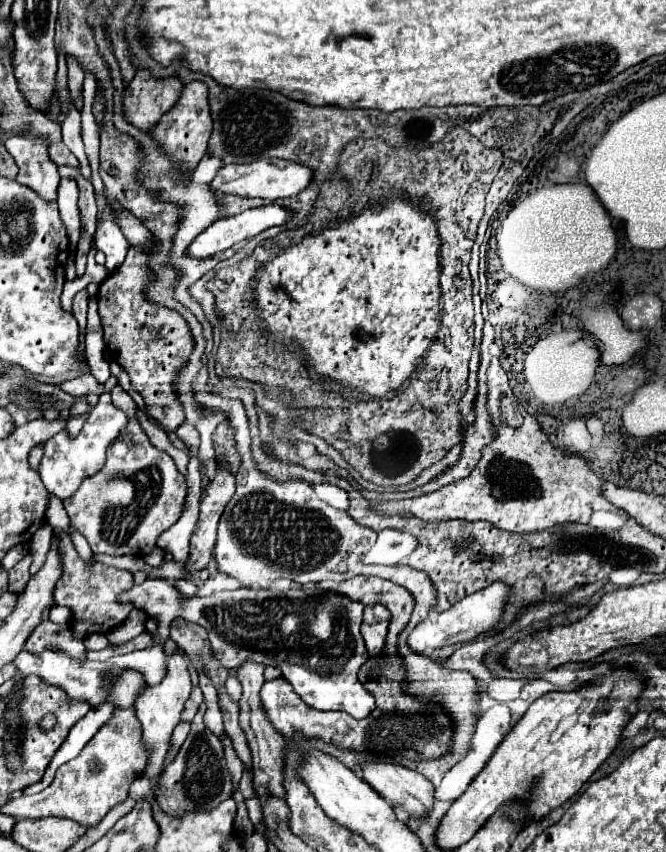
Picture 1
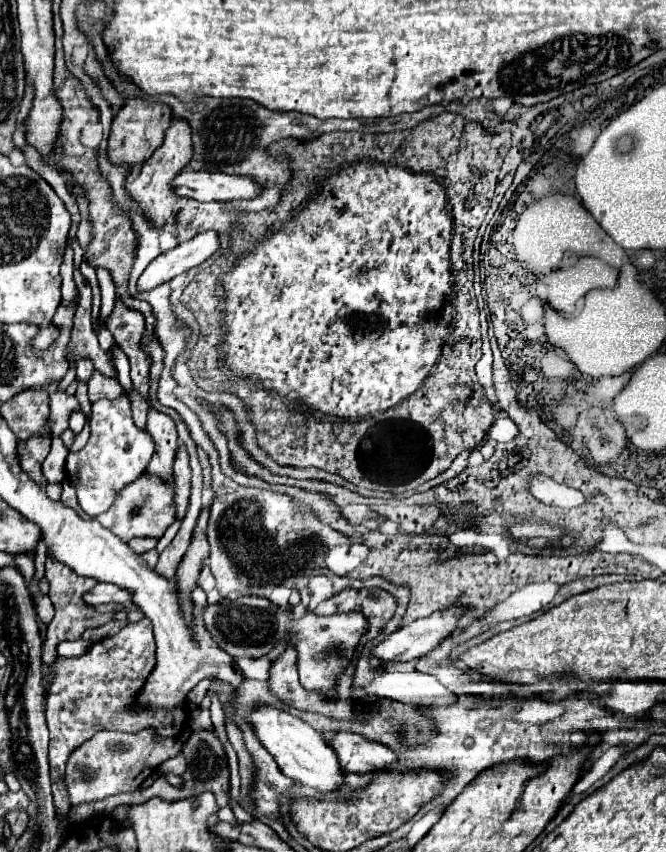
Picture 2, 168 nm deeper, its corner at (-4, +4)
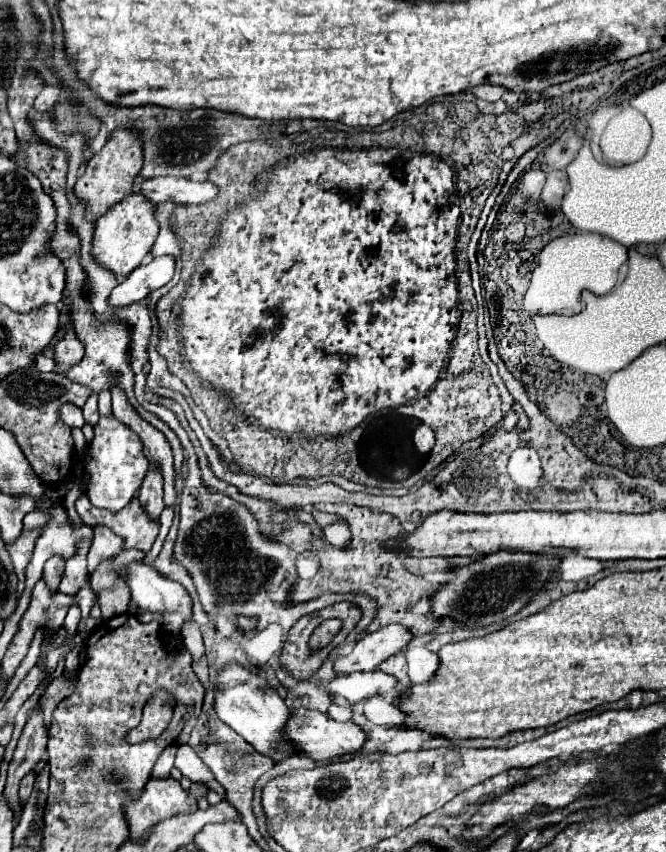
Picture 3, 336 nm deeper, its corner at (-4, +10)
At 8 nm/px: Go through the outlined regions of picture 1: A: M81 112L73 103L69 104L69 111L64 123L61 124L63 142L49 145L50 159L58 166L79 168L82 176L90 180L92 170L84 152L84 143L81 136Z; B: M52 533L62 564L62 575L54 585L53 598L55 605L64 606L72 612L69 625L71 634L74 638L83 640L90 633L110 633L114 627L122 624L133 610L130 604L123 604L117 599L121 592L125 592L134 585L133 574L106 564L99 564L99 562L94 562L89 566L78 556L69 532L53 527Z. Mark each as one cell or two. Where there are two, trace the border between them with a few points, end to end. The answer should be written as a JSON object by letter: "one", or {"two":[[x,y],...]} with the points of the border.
{"A":{"two":[[63,142],[77,160],[79,167]]},"B":"one"}

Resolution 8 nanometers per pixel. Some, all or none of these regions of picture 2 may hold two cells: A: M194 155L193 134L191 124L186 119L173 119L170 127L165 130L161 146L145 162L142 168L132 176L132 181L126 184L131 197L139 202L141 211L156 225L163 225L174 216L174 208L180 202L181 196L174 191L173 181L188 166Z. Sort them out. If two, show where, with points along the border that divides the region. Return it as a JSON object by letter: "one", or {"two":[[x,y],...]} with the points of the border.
{"A":"one"}

